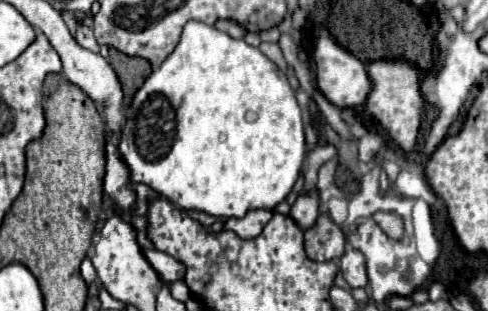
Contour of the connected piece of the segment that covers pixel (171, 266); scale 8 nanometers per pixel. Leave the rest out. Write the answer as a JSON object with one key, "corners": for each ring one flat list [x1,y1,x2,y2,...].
{"corners":[[143,250,145,258,149,260,149,264,161,274,163,280,167,282,177,282,177,280,185,280,185,264,175,260,173,256,159,252,159,250]]}

